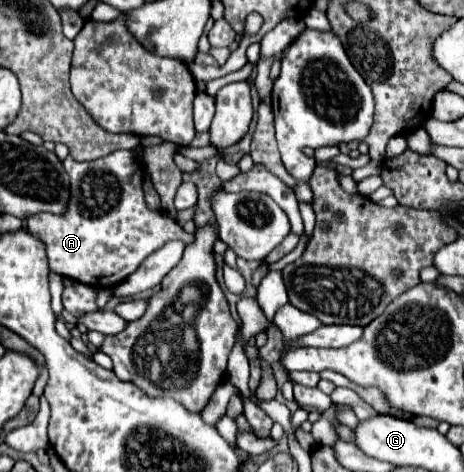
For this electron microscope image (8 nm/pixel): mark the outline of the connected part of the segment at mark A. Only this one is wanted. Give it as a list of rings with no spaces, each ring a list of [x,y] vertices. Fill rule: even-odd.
[[[114,151],[96,161],[74,161],[66,157],[64,169],[70,175],[70,203],[64,215],[40,213],[28,219],[28,229],[38,235],[46,243],[46,253],[50,261],[50,269],[62,277],[70,277],[74,281],[92,285],[92,287],[110,287],[122,283],[128,275],[132,275],[142,261],[160,249],[164,243],[172,239],[180,239],[184,243],[192,243],[194,235],[186,233],[172,217],[168,217],[160,209],[150,209],[144,199],[144,163],[136,157],[134,151]]]

